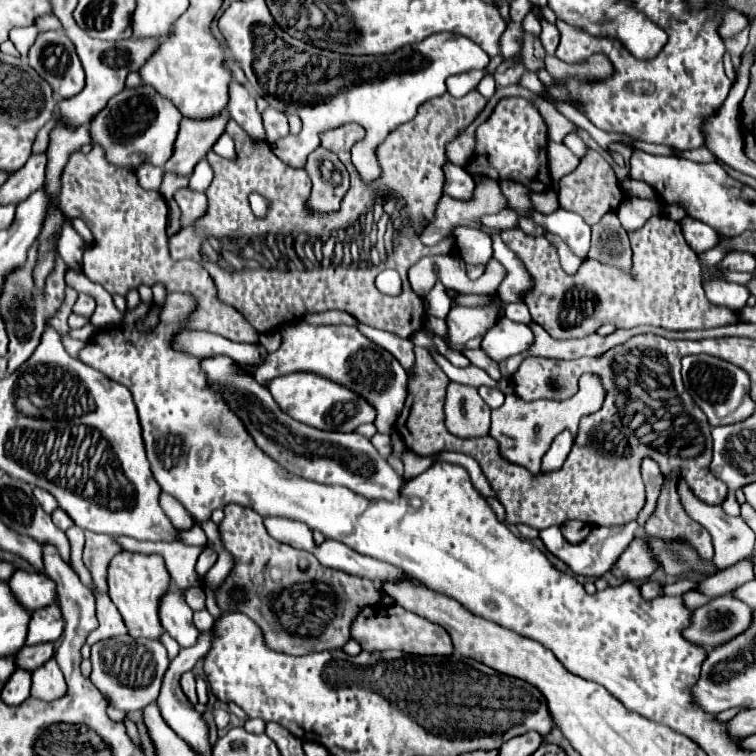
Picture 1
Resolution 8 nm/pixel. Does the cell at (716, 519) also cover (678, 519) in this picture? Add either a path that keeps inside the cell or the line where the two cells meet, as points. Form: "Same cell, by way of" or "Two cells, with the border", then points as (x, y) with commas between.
Two cells, with the border (680, 485), (680, 497), (685, 510), (693, 520), (700, 523), (713, 537), (714, 557), (712, 562)

